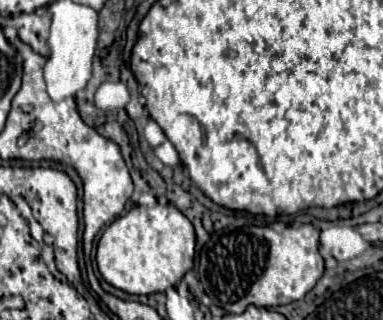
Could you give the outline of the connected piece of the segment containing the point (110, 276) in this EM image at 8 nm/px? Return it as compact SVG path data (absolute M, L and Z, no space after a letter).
M156 204L156 206L134 206L130 212L124 216L118 216L104 232L98 242L98 270L104 276L108 284L114 288L120 288L128 294L154 294L154 292L164 292L170 286L176 286L180 278L194 266L194 226L174 204Z

